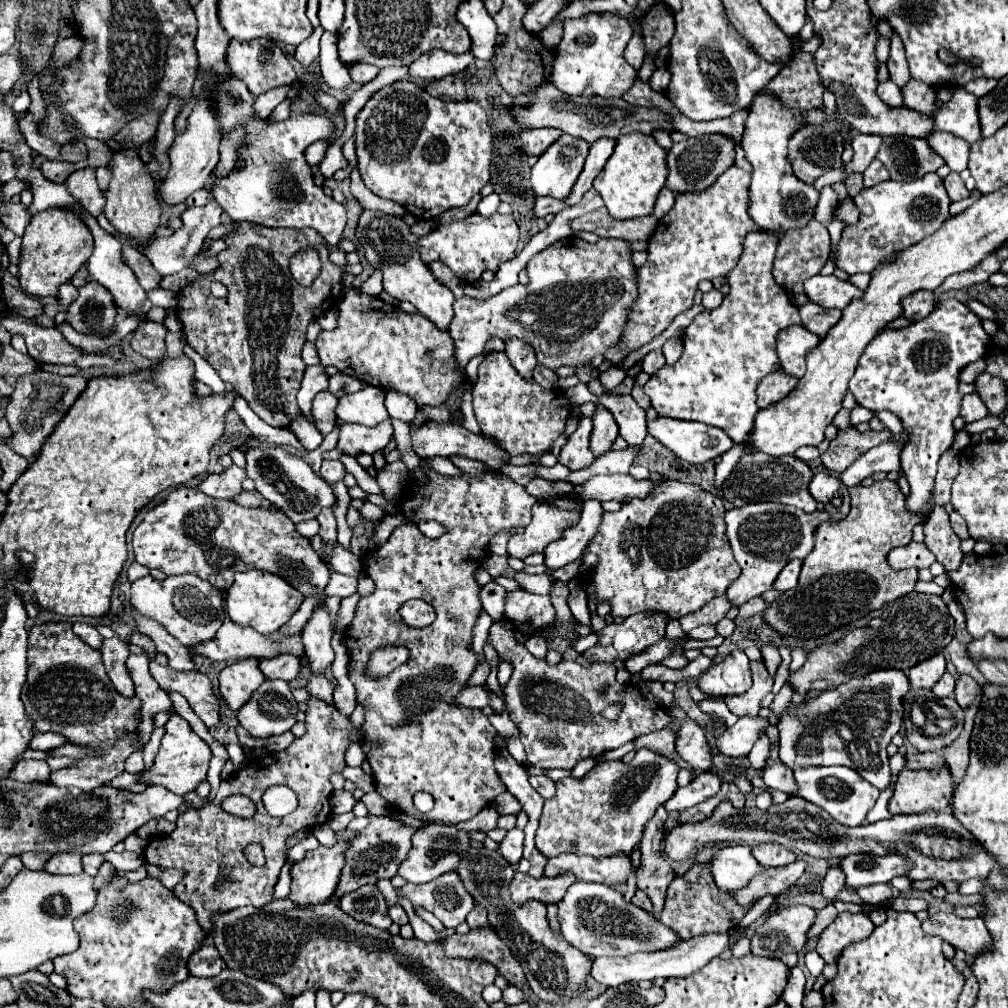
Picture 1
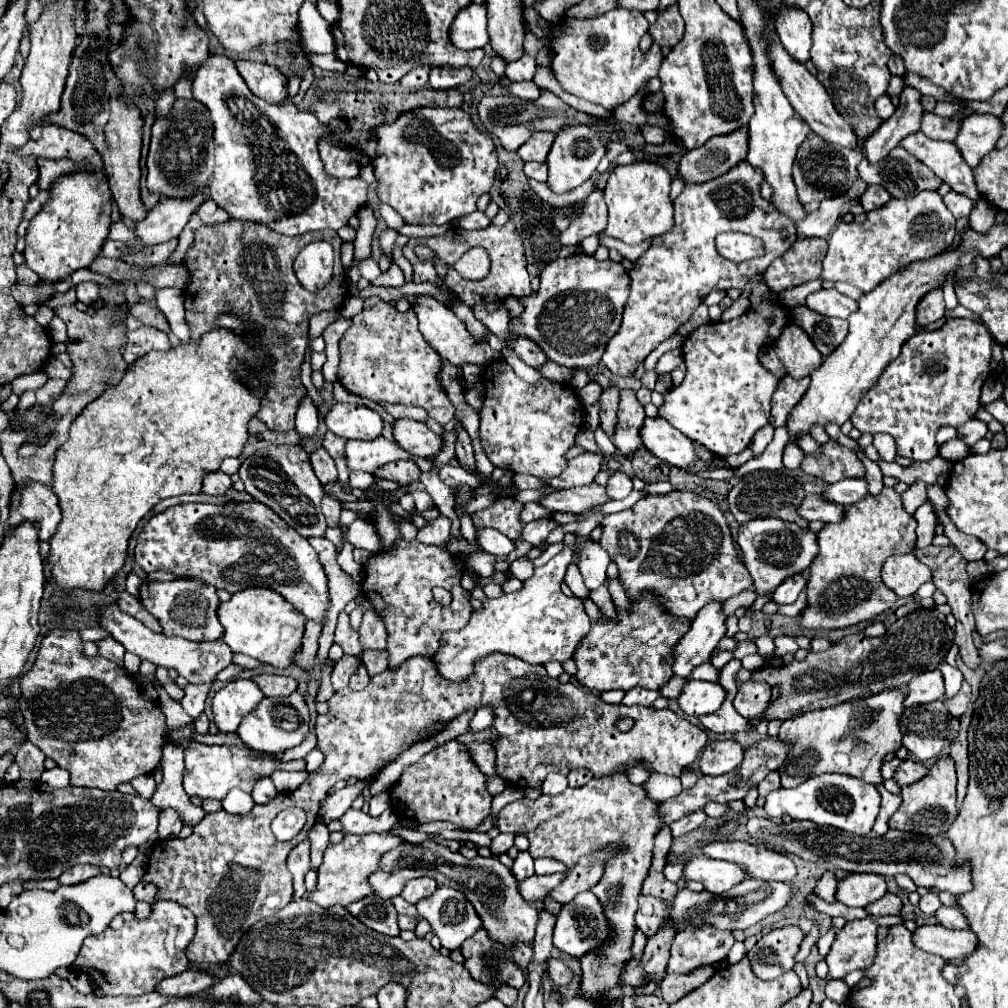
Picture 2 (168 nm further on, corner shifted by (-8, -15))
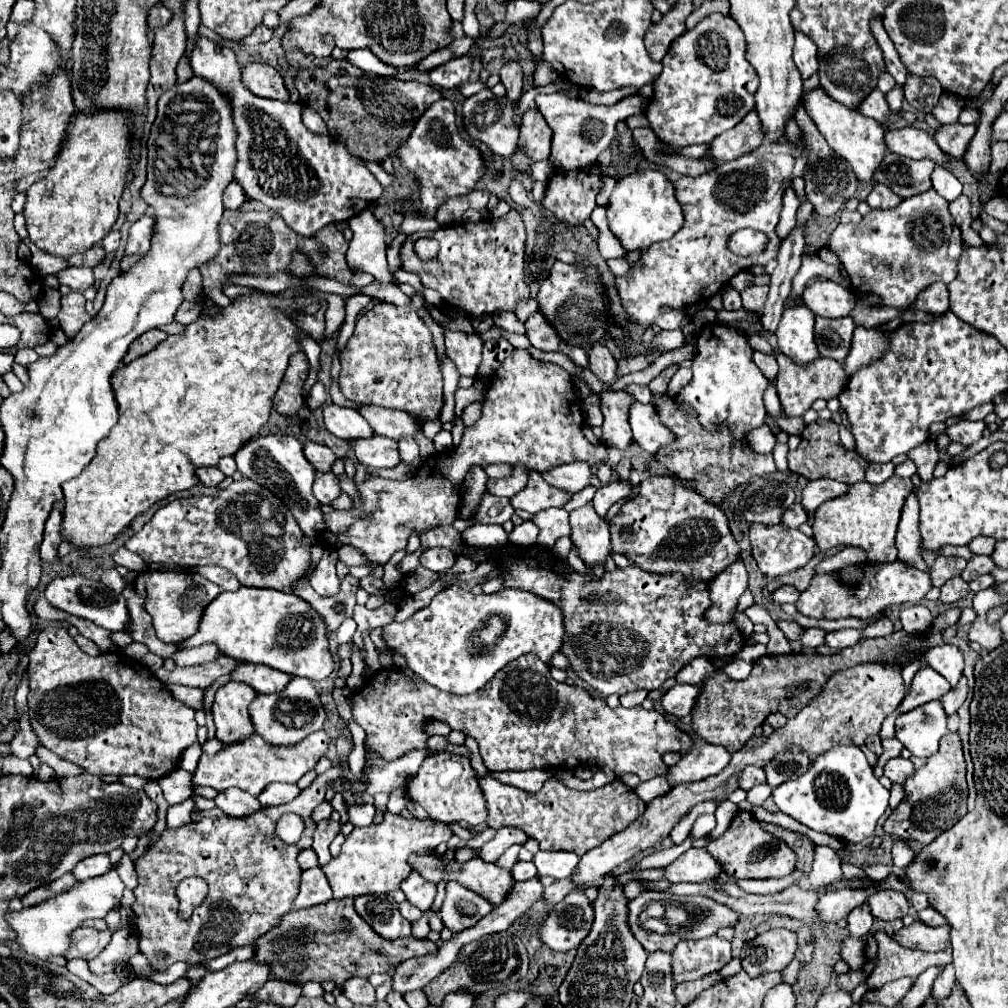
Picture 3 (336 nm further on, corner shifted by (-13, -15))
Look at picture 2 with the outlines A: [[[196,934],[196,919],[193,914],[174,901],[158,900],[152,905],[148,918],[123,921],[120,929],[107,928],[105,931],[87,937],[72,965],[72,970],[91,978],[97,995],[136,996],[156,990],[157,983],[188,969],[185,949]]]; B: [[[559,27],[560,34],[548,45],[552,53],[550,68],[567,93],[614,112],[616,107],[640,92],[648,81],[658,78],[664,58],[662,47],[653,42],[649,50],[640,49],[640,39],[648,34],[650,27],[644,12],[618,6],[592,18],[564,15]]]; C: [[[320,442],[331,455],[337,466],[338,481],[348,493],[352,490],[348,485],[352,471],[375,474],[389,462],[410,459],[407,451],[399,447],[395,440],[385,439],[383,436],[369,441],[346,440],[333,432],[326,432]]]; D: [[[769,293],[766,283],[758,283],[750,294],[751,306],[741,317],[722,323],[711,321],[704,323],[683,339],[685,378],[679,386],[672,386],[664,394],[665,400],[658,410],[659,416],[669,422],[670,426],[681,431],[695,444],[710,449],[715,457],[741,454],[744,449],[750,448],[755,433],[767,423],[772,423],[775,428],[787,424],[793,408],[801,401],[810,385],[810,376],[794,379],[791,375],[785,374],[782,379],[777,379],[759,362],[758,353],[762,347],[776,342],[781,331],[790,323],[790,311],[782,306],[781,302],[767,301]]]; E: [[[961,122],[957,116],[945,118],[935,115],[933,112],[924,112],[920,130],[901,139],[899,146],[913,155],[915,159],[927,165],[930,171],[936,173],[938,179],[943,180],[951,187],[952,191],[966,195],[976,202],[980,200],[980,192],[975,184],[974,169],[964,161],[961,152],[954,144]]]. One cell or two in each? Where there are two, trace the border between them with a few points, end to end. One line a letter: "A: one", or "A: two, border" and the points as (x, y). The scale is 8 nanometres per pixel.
A: one
B: one
C: two, border (347, 440), (345, 444), (345, 461), (351, 471)
D: two, border (779, 379), (776, 389), (771, 395), (770, 422)
E: two, border (919, 130), (930, 138), (953, 142)

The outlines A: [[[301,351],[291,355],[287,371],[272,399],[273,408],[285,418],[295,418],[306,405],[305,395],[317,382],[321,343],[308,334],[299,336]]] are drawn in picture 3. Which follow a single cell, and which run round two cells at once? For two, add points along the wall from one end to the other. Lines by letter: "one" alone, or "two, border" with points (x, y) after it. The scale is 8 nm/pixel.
A: two, border (301, 351), (309, 362), (309, 371), (301, 387), (301, 393), (304, 396)

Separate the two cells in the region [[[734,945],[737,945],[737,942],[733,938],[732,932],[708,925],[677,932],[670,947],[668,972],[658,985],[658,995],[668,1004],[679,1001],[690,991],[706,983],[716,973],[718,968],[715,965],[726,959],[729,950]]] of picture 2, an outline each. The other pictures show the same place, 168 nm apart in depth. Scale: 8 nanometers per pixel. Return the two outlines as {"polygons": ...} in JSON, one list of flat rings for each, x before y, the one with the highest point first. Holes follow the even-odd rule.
{"polygons":[[[708,925,682,930,672,941,668,971,683,975,701,967,715,966,726,959,734,945,737,942,730,931]],[[705,966,683,975,668,971,658,985,657,993,668,1004,675,1003,690,991,706,983,717,970,716,966]]]}

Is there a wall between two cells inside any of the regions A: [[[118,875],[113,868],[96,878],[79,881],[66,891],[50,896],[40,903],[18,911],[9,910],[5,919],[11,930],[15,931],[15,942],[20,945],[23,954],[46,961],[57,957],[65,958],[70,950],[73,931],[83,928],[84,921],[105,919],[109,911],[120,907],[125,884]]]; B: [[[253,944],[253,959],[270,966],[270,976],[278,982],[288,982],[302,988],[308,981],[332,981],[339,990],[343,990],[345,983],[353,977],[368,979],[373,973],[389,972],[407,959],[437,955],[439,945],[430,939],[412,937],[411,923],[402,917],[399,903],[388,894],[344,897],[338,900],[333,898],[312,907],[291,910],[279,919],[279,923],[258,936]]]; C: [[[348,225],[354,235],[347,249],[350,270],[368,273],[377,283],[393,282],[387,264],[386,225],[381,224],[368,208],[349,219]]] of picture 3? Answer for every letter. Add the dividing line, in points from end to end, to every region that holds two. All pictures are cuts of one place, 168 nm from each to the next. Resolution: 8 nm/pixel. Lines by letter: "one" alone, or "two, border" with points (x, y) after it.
A: one
B: two, border (354, 898), (352, 901), (354, 909), (381, 936), (385, 938), (410, 936)
C: one

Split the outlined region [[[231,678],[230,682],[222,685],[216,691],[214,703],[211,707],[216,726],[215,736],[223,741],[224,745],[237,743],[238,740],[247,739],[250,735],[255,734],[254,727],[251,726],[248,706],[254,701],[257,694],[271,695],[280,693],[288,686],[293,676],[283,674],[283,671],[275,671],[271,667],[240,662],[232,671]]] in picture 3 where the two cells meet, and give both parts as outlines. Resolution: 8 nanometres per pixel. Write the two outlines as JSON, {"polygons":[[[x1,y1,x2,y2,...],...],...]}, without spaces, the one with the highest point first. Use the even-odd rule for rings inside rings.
{"polygons":[[[240,662,232,671,231,678,250,685,257,694,271,695,285,689,293,676,275,671,271,667]],[[234,680,216,691,211,712,216,726,215,736,224,745,237,743,255,734,248,711,255,696,254,688]]]}

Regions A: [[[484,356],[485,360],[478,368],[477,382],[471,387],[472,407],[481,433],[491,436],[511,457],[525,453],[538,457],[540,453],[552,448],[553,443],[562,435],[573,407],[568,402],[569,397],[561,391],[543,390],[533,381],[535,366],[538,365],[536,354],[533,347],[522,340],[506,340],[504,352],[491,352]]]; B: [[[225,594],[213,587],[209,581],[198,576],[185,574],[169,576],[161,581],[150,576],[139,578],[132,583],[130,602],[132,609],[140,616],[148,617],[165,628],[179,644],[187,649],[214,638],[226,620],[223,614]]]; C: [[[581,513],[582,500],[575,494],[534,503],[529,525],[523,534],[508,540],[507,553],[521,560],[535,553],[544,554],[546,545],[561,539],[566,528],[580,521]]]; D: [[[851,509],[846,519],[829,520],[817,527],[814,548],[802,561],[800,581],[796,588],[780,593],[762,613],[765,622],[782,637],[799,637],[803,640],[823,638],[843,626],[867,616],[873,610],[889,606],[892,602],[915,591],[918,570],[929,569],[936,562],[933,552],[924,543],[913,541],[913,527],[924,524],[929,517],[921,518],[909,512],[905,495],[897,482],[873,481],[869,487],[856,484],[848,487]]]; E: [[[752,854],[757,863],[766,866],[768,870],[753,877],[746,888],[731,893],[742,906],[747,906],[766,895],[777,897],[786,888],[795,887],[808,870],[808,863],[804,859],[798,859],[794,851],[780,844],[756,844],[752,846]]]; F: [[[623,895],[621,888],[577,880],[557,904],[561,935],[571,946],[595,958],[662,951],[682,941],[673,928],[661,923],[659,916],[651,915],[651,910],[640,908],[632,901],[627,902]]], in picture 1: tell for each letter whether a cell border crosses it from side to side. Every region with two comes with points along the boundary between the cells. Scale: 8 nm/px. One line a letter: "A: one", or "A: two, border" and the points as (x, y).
A: two, border (504, 352), (512, 367), (525, 380), (532, 381)
B: one
C: one
D: two, border (912, 541), (895, 547), (887, 555), (887, 561), (895, 569), (918, 569)
E: two, border (797, 858), (795, 861), (785, 865), (767, 868)
F: one

